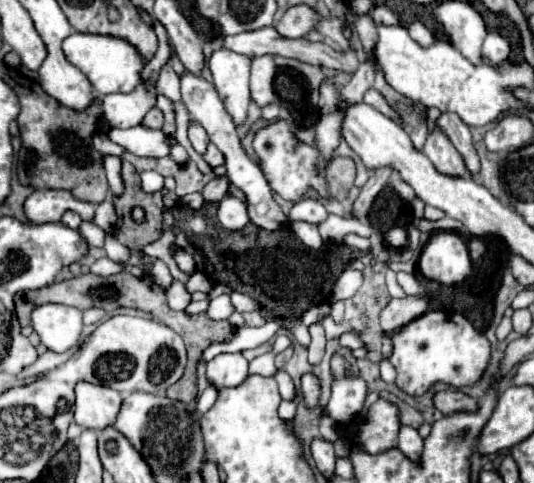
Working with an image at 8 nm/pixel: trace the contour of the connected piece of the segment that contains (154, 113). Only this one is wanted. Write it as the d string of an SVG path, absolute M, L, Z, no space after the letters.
M152 108L152 110L144 116L144 120L142 120L142 126L146 126L146 128L156 128L156 130L160 130L162 124L164 124L164 116L162 116L162 112L160 112L158 108Z

